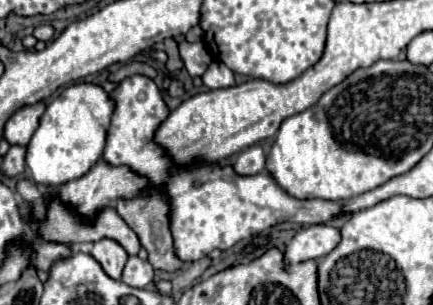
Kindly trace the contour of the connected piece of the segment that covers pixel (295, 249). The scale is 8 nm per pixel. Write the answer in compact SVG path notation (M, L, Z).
M309 225L297 231L291 243L285 247L285 265L307 259L321 259L341 241L339 233L333 233L333 225Z

